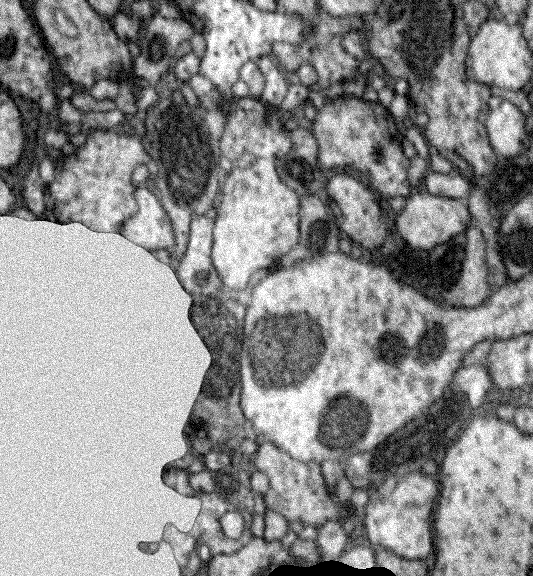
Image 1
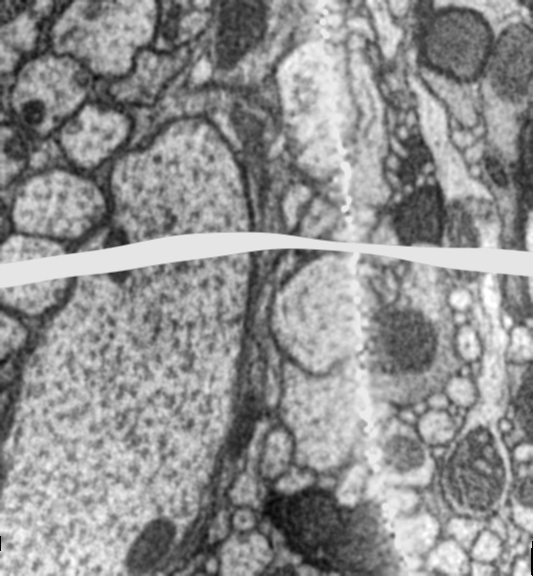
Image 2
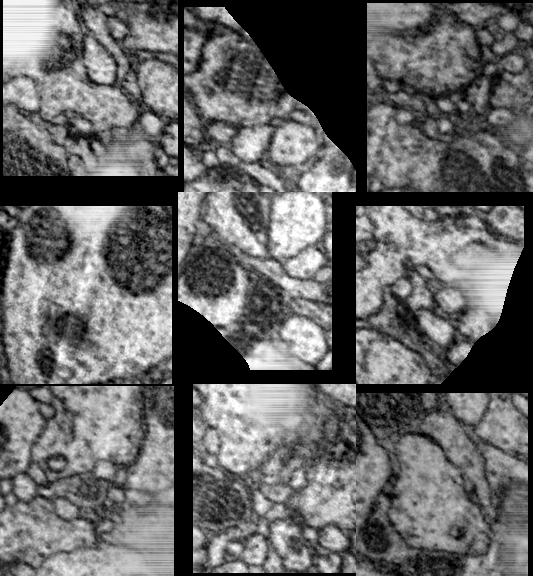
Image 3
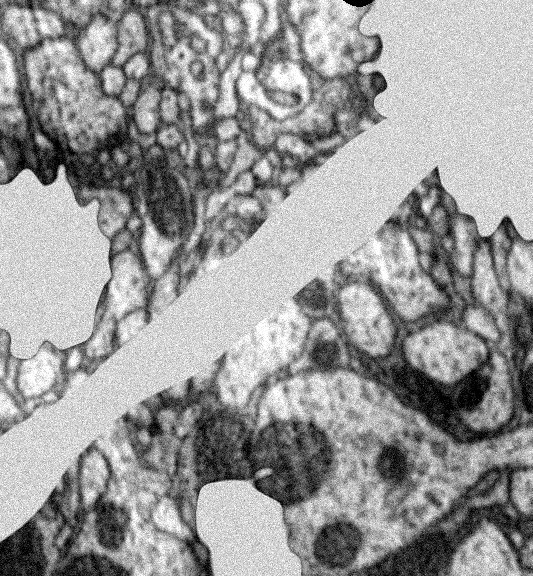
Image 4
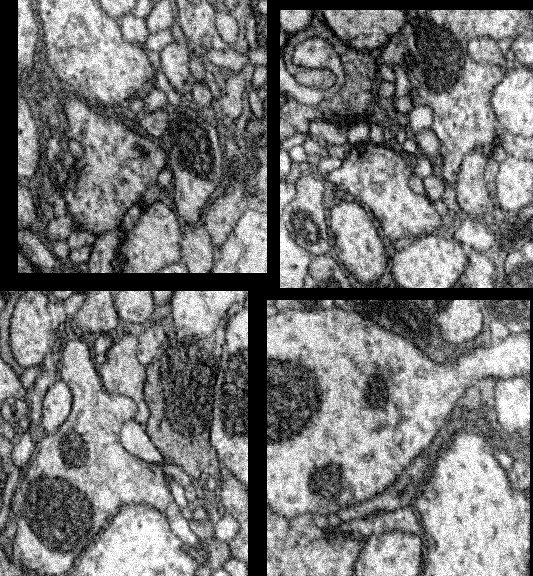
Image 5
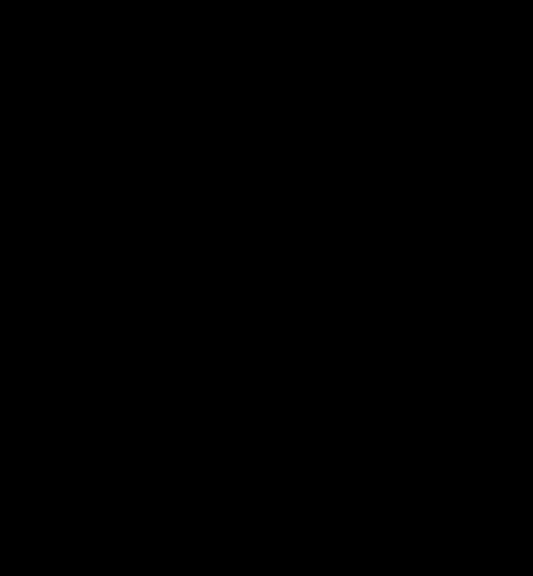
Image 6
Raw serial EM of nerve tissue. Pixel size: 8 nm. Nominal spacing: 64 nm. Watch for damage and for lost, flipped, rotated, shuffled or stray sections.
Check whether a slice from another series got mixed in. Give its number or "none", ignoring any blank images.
2

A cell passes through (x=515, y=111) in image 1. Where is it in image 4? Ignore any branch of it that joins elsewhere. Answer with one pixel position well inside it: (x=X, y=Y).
(x=527, y=262)

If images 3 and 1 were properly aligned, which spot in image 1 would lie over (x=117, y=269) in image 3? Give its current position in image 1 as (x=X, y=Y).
(x=315, y=355)

